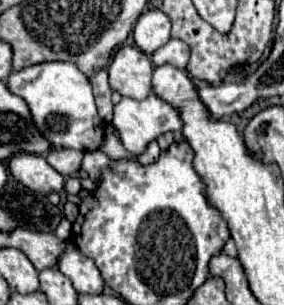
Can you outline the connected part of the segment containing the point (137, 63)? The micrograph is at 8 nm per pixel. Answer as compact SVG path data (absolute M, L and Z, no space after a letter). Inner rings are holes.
M123 45L109 65L109 85L131 99L145 99L151 93L153 63L135 45Z

